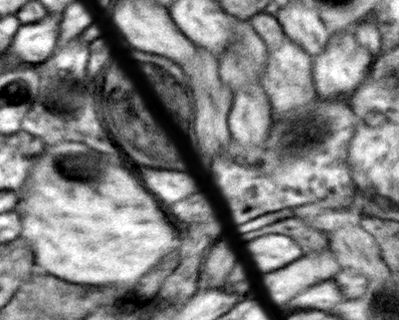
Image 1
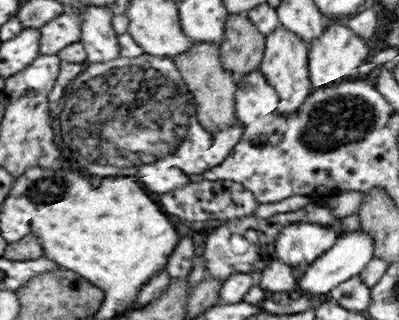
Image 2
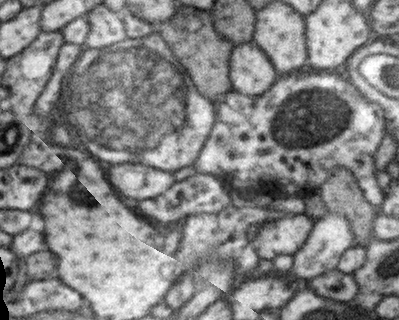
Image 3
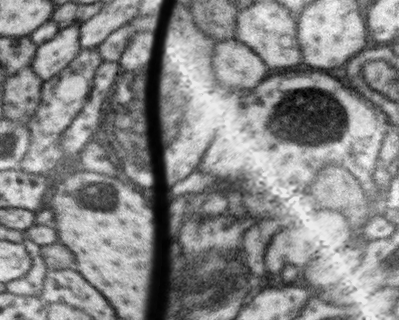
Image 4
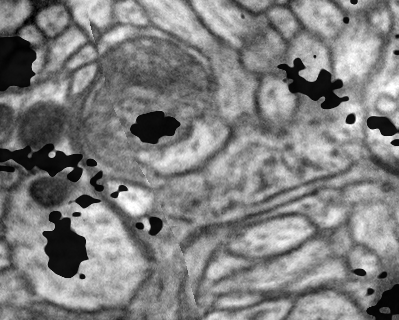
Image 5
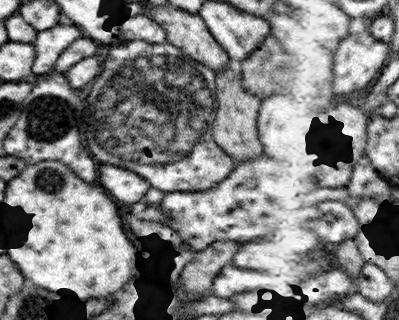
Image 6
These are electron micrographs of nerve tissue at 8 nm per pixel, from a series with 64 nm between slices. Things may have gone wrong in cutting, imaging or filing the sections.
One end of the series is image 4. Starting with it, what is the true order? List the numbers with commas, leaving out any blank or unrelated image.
4, 3, 2, 1, 5, 6

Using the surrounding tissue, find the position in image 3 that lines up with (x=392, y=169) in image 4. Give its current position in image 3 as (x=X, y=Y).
(x=391, y=163)

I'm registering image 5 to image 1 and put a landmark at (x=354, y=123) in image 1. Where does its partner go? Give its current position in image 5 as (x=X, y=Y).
(x=366, y=109)

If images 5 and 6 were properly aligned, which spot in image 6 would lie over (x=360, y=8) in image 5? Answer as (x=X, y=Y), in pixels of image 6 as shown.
(x=364, y=10)

